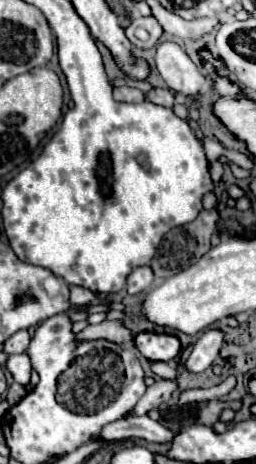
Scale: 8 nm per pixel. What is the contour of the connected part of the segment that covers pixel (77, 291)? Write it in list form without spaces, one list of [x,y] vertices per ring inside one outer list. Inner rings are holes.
[[[71,286],[71,302],[75,306],[85,306],[85,304],[95,304],[97,302],[97,296],[87,290],[87,288],[81,288],[81,286]]]

